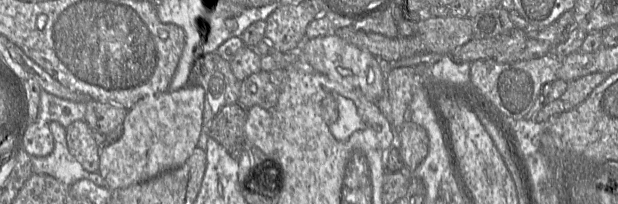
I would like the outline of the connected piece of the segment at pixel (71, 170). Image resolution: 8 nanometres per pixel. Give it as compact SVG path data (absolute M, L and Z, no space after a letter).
M57 121L49 123L54 136L54 150L46 157L31 156L33 174L46 174L59 180L61 183L71 186L73 178L88 177L90 181L99 187L107 187L105 179L101 179L100 173L90 173L70 153L66 127Z

